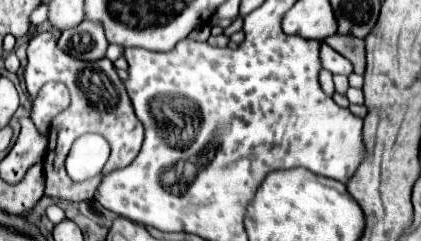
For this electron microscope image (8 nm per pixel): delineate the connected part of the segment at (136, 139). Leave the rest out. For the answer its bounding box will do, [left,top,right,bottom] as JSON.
[25,32,143,202]

